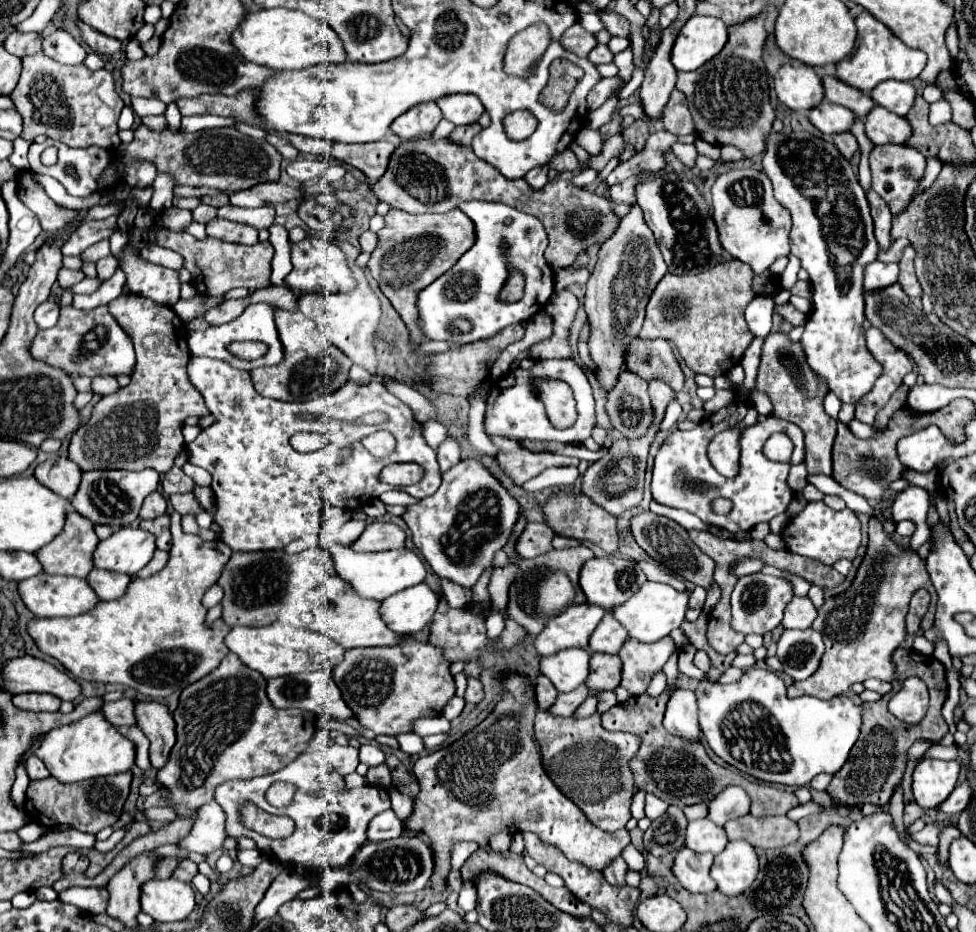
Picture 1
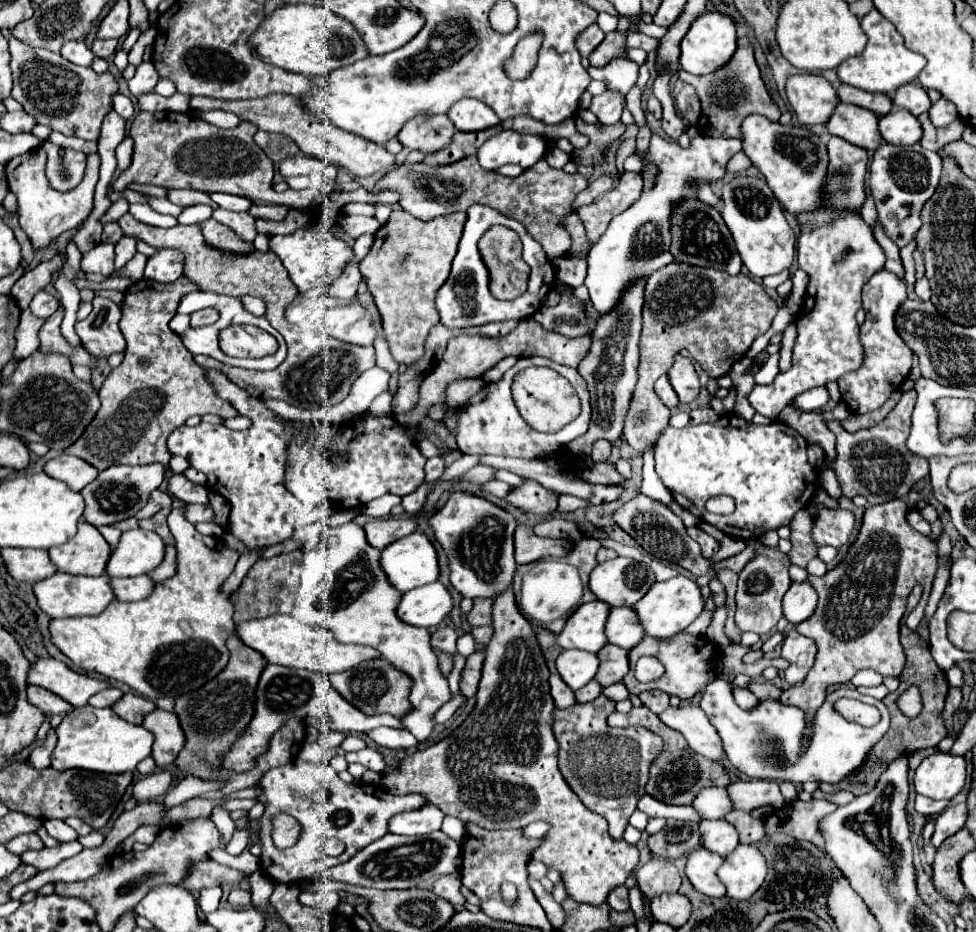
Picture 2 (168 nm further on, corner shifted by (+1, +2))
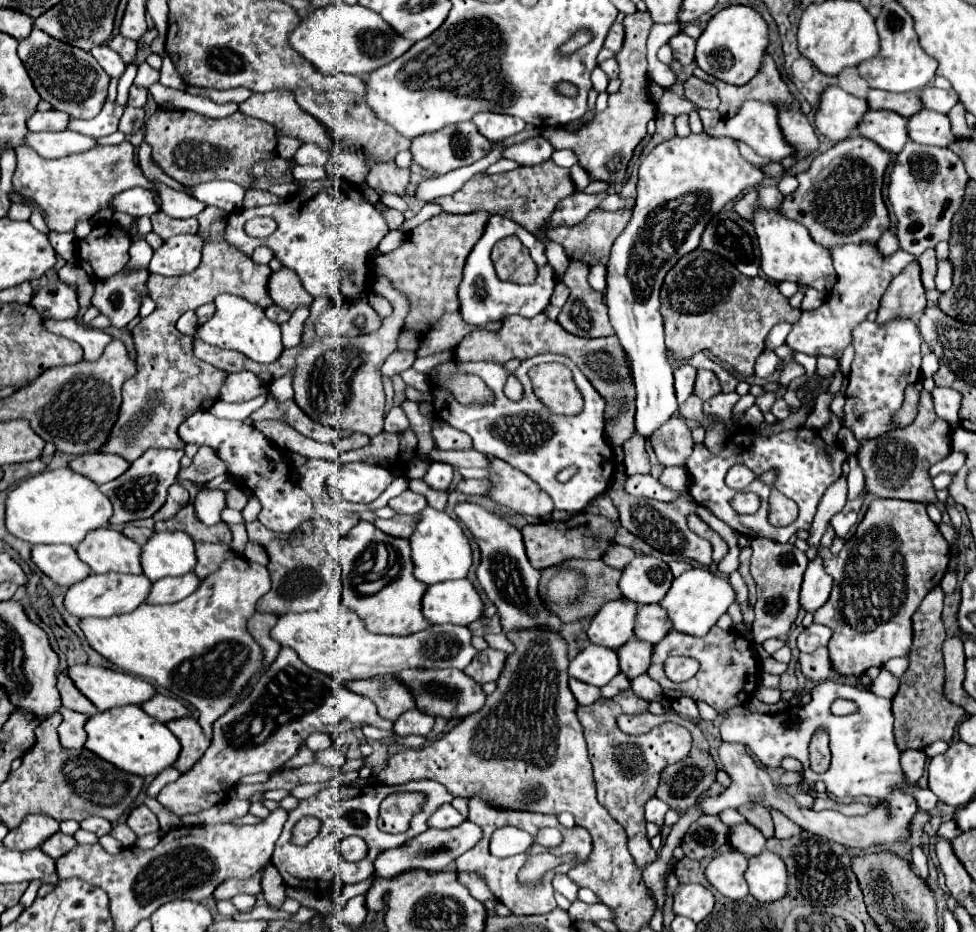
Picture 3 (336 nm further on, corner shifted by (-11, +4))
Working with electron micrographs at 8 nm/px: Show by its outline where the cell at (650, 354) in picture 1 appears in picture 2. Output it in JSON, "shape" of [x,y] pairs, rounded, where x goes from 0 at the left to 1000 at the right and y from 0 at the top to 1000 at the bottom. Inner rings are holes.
{"shape":[[[695,379],[682,402],[684,402],[686,413],[691,415],[693,424],[697,426],[697,432],[707,432],[713,428],[713,424],[717,420],[717,411],[715,411],[715,402],[711,398],[711,392],[705,383],[699,383]]]}

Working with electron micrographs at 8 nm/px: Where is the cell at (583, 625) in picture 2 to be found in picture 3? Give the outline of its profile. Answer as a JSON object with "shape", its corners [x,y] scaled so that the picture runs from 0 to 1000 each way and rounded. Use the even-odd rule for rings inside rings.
{"shape":[[[643,643],[623,645],[607,664],[602,675],[602,683],[607,690],[633,690],[619,692],[625,696],[635,696],[643,686],[650,683],[650,664],[654,649]]]}

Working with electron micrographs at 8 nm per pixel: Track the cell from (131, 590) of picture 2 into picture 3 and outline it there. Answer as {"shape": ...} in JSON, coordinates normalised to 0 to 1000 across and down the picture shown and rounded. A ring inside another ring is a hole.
{"shape":[[[193,615],[189,619],[168,619],[166,623],[156,626],[152,647],[180,647],[197,638],[205,630],[205,619]]]}

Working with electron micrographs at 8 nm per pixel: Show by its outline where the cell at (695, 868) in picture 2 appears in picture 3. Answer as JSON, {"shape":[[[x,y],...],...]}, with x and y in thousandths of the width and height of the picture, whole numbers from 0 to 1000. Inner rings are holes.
{"shape":[[[746,913],[727,924],[723,941],[742,962],[760,965],[766,960],[766,947],[762,945],[764,930],[766,920],[756,913]]]}

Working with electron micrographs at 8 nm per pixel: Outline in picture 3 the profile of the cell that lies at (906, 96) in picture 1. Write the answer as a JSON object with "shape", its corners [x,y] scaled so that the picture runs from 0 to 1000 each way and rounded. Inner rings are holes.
{"shape":[[[957,91],[947,93],[943,98],[943,106],[945,106],[949,117],[961,119],[961,121],[967,121],[967,123],[982,111],[982,102],[980,102],[977,95],[959,95]]]}

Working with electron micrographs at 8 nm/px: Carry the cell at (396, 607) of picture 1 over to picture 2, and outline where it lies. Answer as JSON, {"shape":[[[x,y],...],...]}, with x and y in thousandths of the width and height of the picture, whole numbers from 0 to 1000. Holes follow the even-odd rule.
{"shape":[[[441,626],[428,632],[422,632],[412,638],[406,660],[410,666],[424,673],[445,673],[457,664],[463,653],[463,641],[453,626]]]}

